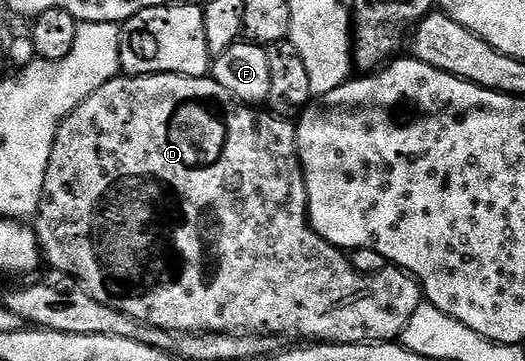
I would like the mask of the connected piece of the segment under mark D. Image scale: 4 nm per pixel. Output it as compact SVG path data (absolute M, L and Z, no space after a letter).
M141 75L141 76L138 76L138 77L137 77L137 78L134 78L134 79L133 79L133 80L132 80L132 81L125 81L125 82L129 82L129 83L121 83L121 82L122 82L122 81L114 81L114 82L112 82L112 83L108 83L108 84L107 84L107 85L99 85L99 89L95 89L95 90L94 90L94 91L89 91L89 92L88 92L88 94L86 94L86 96L87 96L87 97L86 97L86 99L85 99L85 100L83 100L83 101L82 101L82 103L80 103L80 102L78 102L78 103L77 103L77 104L76 104L76 106L74 106L74 108L73 108L73 110L72 110L72 111L70 111L70 112L69 112L69 114L68 114L68 115L66 115L66 116L65 116L65 118L64 118L64 119L62 119L62 120L61 120L61 122L60 122L60 123L58 123L58 124L57 124L57 132L56 132L56 133L55 133L55 141L54 141L54 142L53 142L53 144L52 144L52 145L51 145L51 161L47 161L47 177L46 177L46 178L45 178L45 180L44 180L44 181L43 181L43 193L42 193L42 194L41 194L41 203L40 203L40 205L39 205L39 206L37 206L37 216L36 216L36 219L35 219L35 230L36 230L36 232L37 232L37 243L38 243L38 245L39 245L39 246L40 246L40 247L41 247L41 254L42 254L42 256L43 256L43 259L44 259L44 262L45 262L45 263L46 263L46 264L48 264L48 263L49 263L49 264L48 264L48 266L49 266L49 267L50 267L50 268L52 268L52 270L54 270L54 271L62 271L62 272L63 272L63 273L67 273L67 274L68 274L68 275L70 275L70 276L71 276L71 277L75 277L75 278L76 278L76 279L78 279L78 280L79 280L79 281L80 281L80 283L82 283L82 284L83 284L83 286L85 286L85 287L86 287L86 288L87 288L87 290L89 290L89 292L90 292L90 293L91 293L91 297L95 297L95 301L103 301L103 305L111 305L111 309L119 309L119 310L120 310L120 311L122 311L122 312L123 312L123 313L127 313L127 314L128 314L128 315L130 315L130 316L131 316L131 317L135 317L135 318L136 318L136 319L138 319L138 320L139 320L139 321L140 321L140 323L146 323L146 325L147 325L147 326L148 326L148 327L158 327L158 328L159 328L159 329L163 329L163 330L164 330L164 331L171 331L171 332L174 332L174 333L204 333L204 332L207 332L207 331L223 331L223 332L226 332L226 333L261 333L261 332L264 332L264 331L266 331L266 332L268 332L268 334L270 334L270 335L272 335L272 336L274 336L274 337L286 337L286 336L285 336L285 335L302 335L302 337L303 337L303 338L305 338L305 339L302 339L302 340L305 340L305 341L320 341L320 342L322 342L322 343L387 343L387 342L390 342L390 341L397 341L397 340L400 340L400 338L401 338L401 334L402 334L402 333L404 333L404 331L405 331L405 330L406 330L406 329L407 329L407 325L408 325L408 324L409 324L409 322L410 322L410 321L411 321L411 317L415 317L415 309L419 309L419 308L420 308L420 307L421 307L421 305L422 305L422 302L423 302L423 292L422 292L422 289L421 289L421 284L420 284L420 282L418 282L418 280L416 280L416 279L414 279L414 278L413 278L413 276L412 276L412 275L410 275L410 274L409 274L409 272L407 272L407 271L402 271L402 270L401 270L401 268L399 268L399 267L394 267L394 266L392 266L392 265L386 265L386 267L385 267L385 268L383 268L383 270L382 270L382 271L381 271L381 272L379 272L379 273L378 273L378 274L377 274L377 275L364 275L364 274L363 274L363 273L359 273L359 272L358 272L358 271L356 271L356 269L355 269L355 268L354 268L354 267L353 267L353 265L352 265L352 262L351 262L351 259L350 259L350 256L349 256L349 255L348 255L348 254L346 254L346 252L345 252L345 251L344 251L344 250L342 250L342 248L339 248L339 247L336 247L336 246L335 246L335 245L331 245L331 244L330 244L330 243L328 243L328 242L327 242L327 241L326 241L326 240L325 240L325 239L324 239L324 237L322 237L322 236L321 236L321 234L320 234L320 233L319 233L319 232L317 232L317 231L316 231L316 229L315 229L315 228L313 228L313 226L312 226L312 225L310 225L310 223L309 223L309 202L308 202L308 201L307 201L307 185L306 185L306 184L305 184L305 174L304 174L304 173L303 173L303 169L302 169L302 168L301 168L301 158L300 158L300 157L299 157L299 149L298 149L298 148L297 148L297 129L296 129L296 126L294 126L294 124L293 124L293 123L292 123L292 122L290 122L290 120L289 120L289 119L288 119L288 118L285 118L285 117L282 117L282 116L280 116L280 115L274 115L274 114L272 114L272 113L270 113L270 112L269 112L269 111L268 111L268 110L265 110L265 109L263 109L263 110L257 110L257 109L254 109L254 108L253 108L253 107L252 107L252 106L249 106L249 105L244 105L244 104L240 104L240 103L238 103L238 102L237 102L237 100L235 100L235 99L233 99L233 98L232 98L232 97L231 97L231 93L227 93L227 89L223 89L223 85L219 85L219 84L218 84L218 83L216 83L216 82L215 82L215 80L213 80L213 79L212 79L212 77L206 77L206 78L203 78L203 79L200 79L200 78L199 78L199 77L187 77L187 76L186 76L186 75Z

